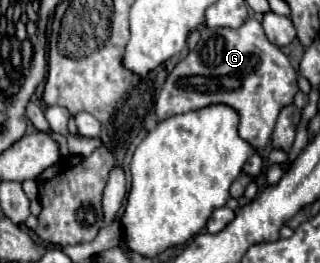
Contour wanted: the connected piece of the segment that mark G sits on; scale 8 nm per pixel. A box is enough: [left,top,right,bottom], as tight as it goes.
[156,18,298,150]

